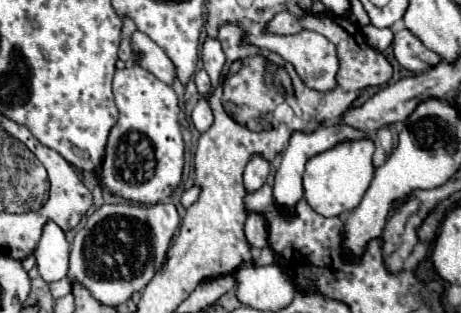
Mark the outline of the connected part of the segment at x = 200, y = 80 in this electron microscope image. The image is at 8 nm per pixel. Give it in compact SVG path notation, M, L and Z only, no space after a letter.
M200 69L200 71L194 75L194 81L196 81L198 93L200 93L202 97L206 97L206 95L208 95L208 91L212 89L212 85L210 85L210 77L206 75L206 71L204 71L204 69Z

